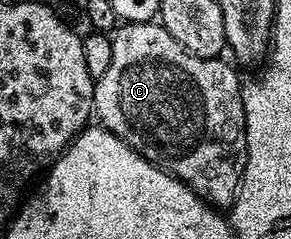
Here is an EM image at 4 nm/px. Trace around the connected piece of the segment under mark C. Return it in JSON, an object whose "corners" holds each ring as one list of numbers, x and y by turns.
{"corners":[[156,20,149,22,125,21,111,35,111,39,112,55,110,56,110,68,106,68,106,72,101,78,95,79,96,87,92,93,92,105,99,125,104,126,110,132,114,132,114,136,122,139,130,149,139,152,146,161,154,163,155,166,162,167,167,174,173,174,179,182,185,182,208,205,217,208,231,207,232,203,236,200,236,193,240,190,240,181,244,175,246,160,248,159,246,120,244,119,244,105,242,104,242,96,240,95,242,78,236,75,235,68,237,69,237,67,231,61,228,61,229,63,224,62,225,59,223,57,199,58,190,52,186,52,186,48,182,48,182,44,178,44,178,40,174,40,174,36,170,36,170,32,166,32,166,28]]}

